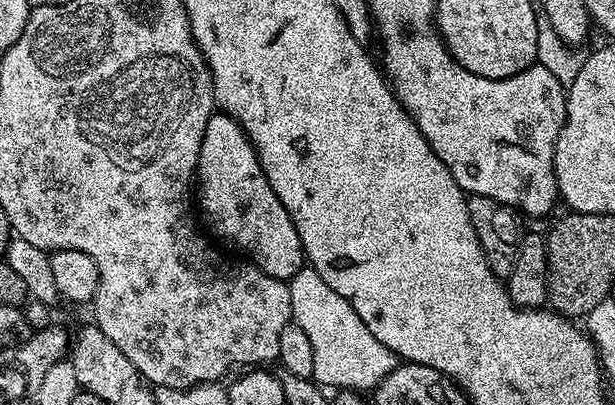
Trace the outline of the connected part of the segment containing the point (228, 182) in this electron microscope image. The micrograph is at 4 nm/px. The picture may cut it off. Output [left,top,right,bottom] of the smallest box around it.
[195,112,306,283]

